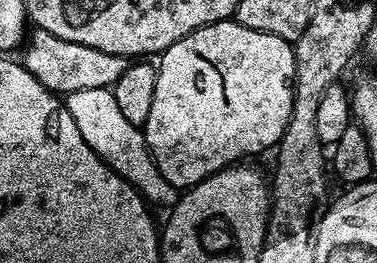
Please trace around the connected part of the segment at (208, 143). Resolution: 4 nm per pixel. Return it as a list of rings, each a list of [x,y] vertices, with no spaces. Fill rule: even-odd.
[[[232,19],[200,27],[170,45],[159,56],[154,105],[150,105],[150,117],[142,128],[162,177],[177,189],[195,187],[217,171],[247,160],[247,155],[275,148],[290,121],[295,64],[293,44],[270,33],[246,29]]]

